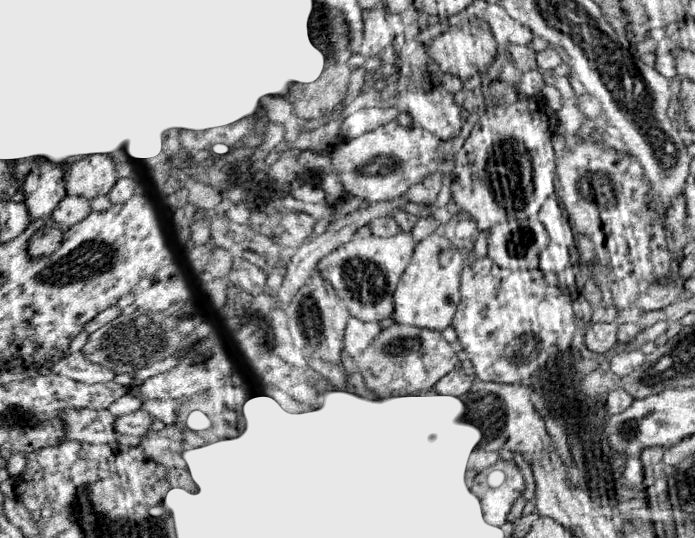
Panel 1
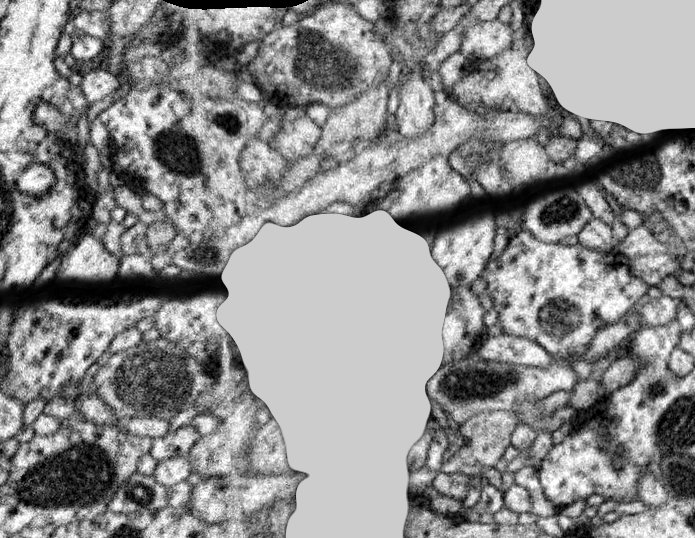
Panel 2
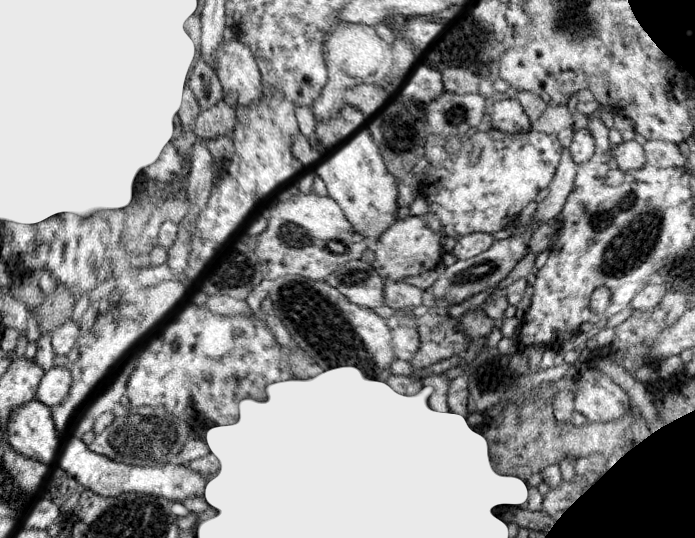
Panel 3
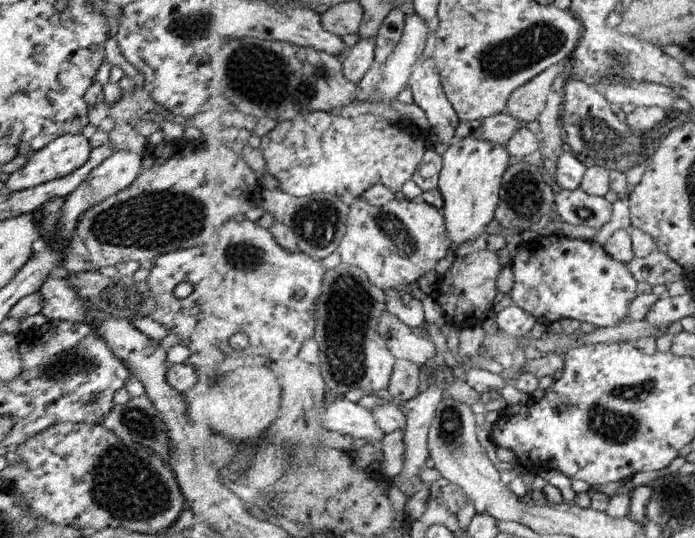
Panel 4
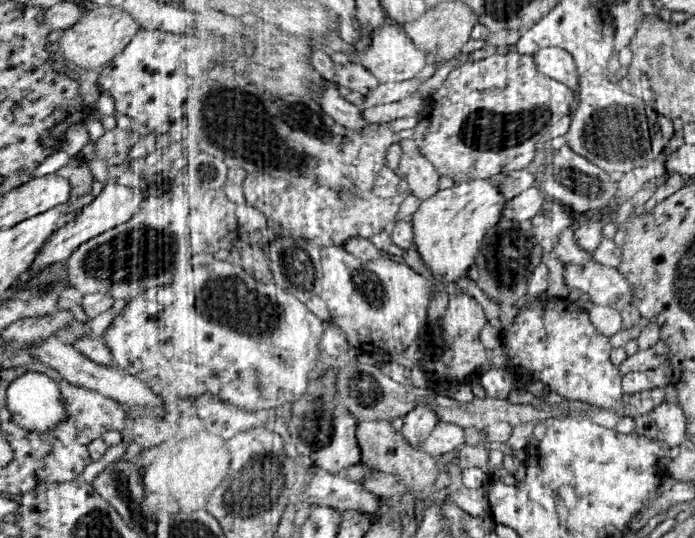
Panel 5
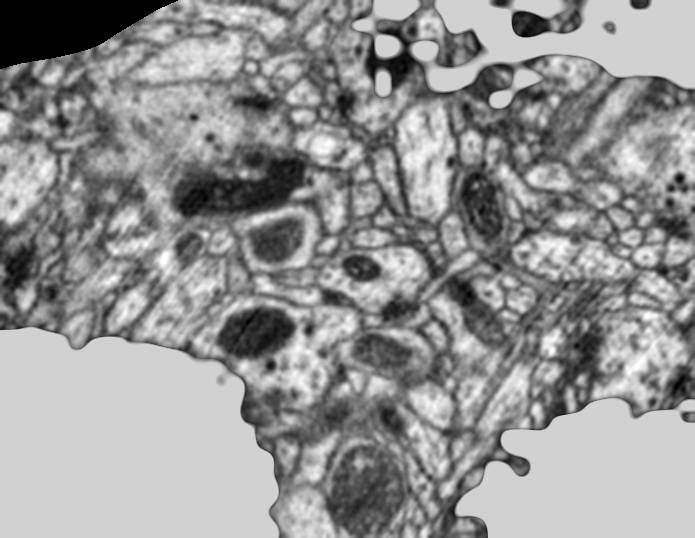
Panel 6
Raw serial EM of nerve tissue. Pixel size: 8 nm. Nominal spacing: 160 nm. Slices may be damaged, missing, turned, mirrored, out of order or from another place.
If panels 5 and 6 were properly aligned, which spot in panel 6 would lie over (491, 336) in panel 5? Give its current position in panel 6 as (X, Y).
(492, 264)

